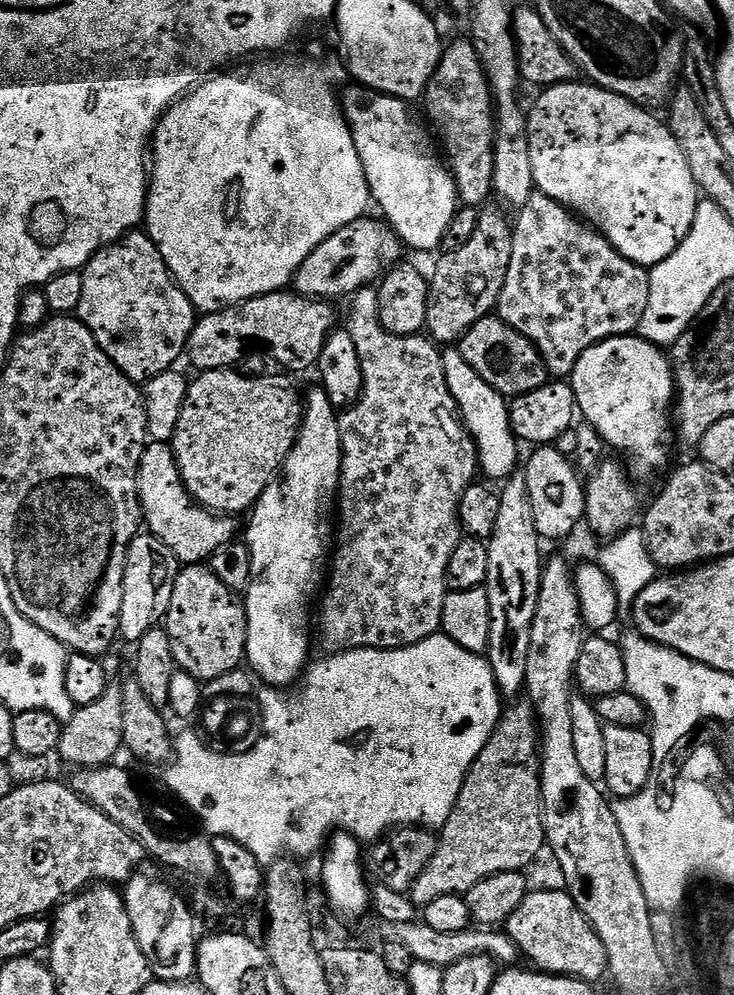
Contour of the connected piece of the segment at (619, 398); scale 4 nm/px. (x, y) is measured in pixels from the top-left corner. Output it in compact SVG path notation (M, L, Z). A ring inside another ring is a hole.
M638 334L612 336L582 353L574 366L570 383L576 395L579 415L584 416L583 419L592 425L592 429L603 438L611 451L613 448L624 455L623 463L637 481L648 480L651 476L658 475L671 462L674 432L670 427L670 409L676 395L676 378L671 359L663 347L643 340Z

